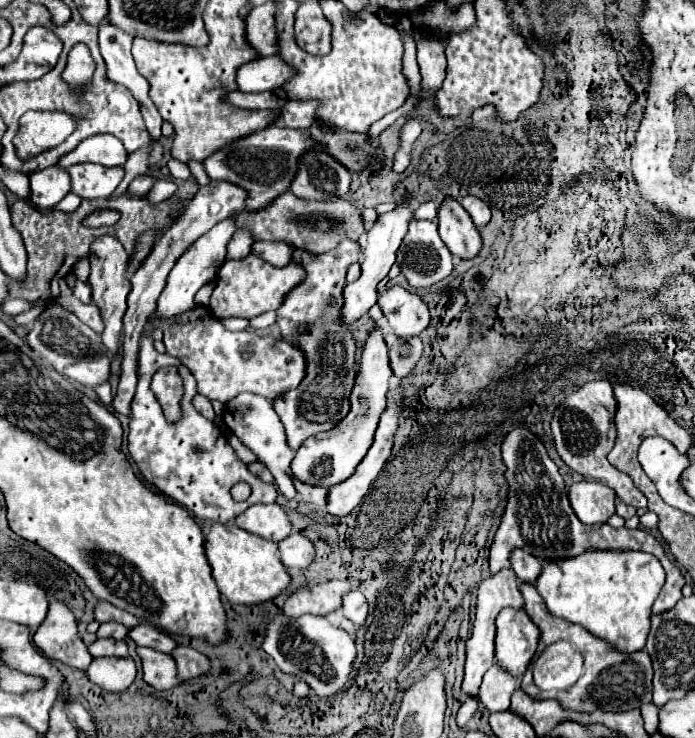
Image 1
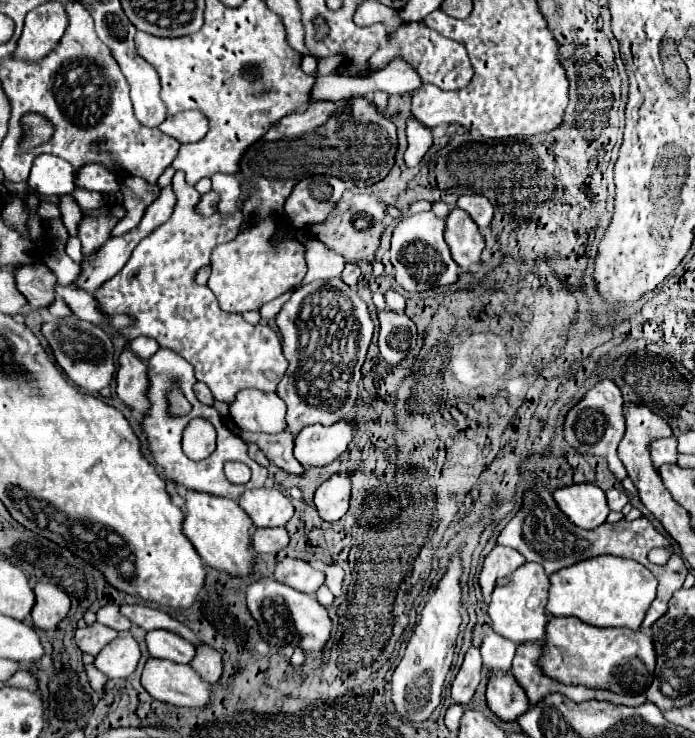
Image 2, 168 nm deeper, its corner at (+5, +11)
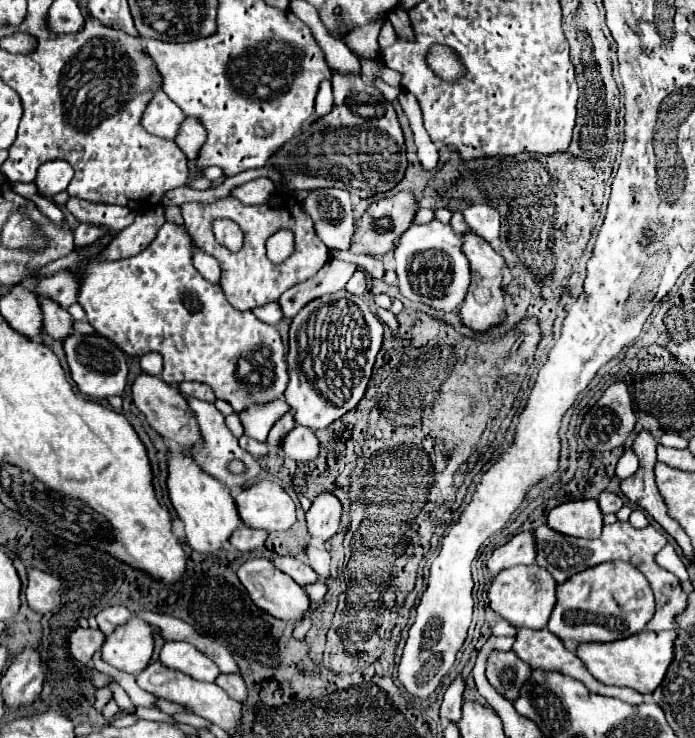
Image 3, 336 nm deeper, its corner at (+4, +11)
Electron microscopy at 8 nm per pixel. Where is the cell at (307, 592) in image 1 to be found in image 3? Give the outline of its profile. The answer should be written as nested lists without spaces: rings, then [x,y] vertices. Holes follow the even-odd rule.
[[[277,556],[273,562],[275,562],[275,566],[277,566],[281,572],[289,574],[299,586],[313,584],[313,582],[319,578],[319,576],[313,572],[313,568],[309,568],[309,564],[303,564],[303,562],[299,562],[299,560],[291,558],[291,556]]]

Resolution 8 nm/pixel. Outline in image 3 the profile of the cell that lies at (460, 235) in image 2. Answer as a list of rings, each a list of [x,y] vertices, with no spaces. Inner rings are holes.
[[[469,232],[469,236],[463,236],[463,252],[471,262],[471,286],[469,292],[459,308],[459,320],[463,326],[471,328],[473,332],[489,332],[495,326],[505,320],[505,302],[503,302],[503,266],[505,260],[501,254],[497,254],[485,240],[481,240],[477,234]]]

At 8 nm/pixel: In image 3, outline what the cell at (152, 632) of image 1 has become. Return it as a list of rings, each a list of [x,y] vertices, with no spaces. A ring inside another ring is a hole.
[[[165,642],[159,660],[165,666],[173,670],[181,670],[201,682],[215,682],[219,676],[217,664],[213,664],[207,656],[201,656],[201,652],[197,652],[191,644]]]

